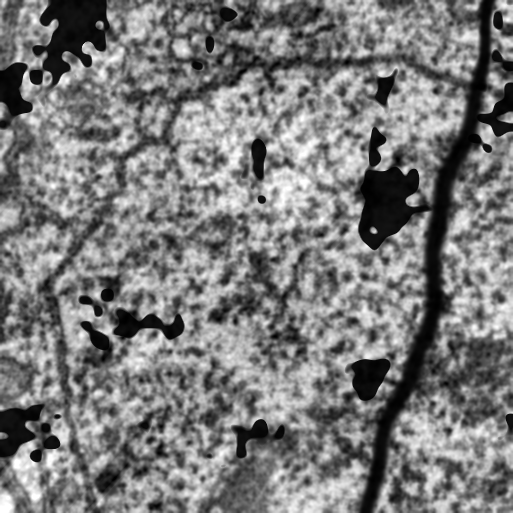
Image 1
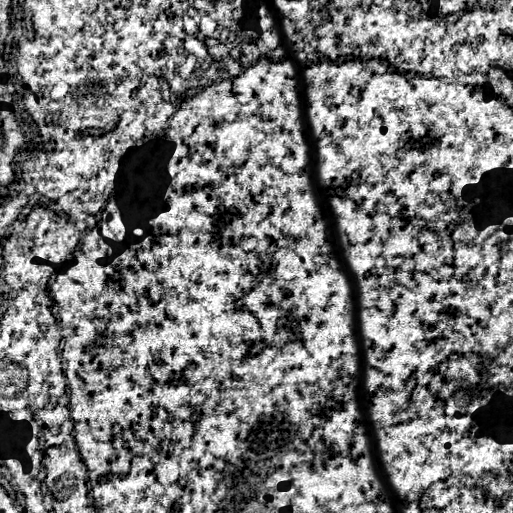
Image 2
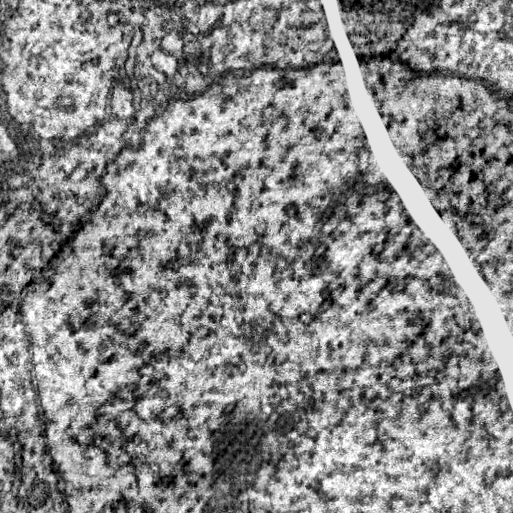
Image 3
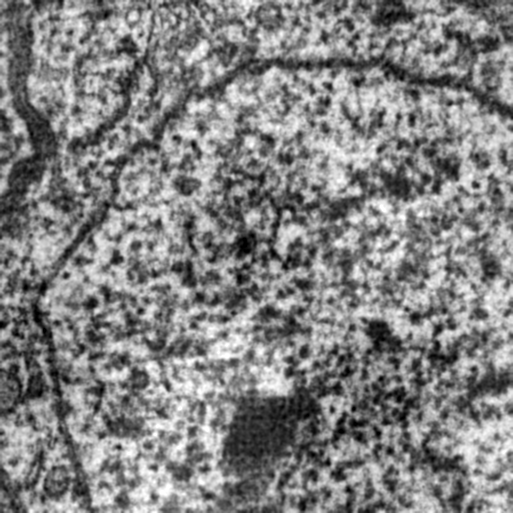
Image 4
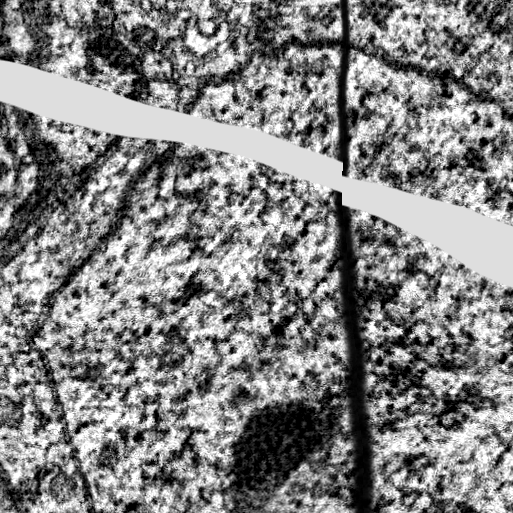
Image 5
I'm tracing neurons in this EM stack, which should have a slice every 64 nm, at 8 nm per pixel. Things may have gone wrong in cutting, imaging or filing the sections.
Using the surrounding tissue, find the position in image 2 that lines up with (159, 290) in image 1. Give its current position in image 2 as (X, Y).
(164, 285)

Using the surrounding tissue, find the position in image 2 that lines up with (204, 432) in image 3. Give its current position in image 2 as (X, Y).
(232, 422)

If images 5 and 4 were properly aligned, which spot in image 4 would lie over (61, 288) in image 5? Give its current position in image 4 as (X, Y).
(64, 255)

